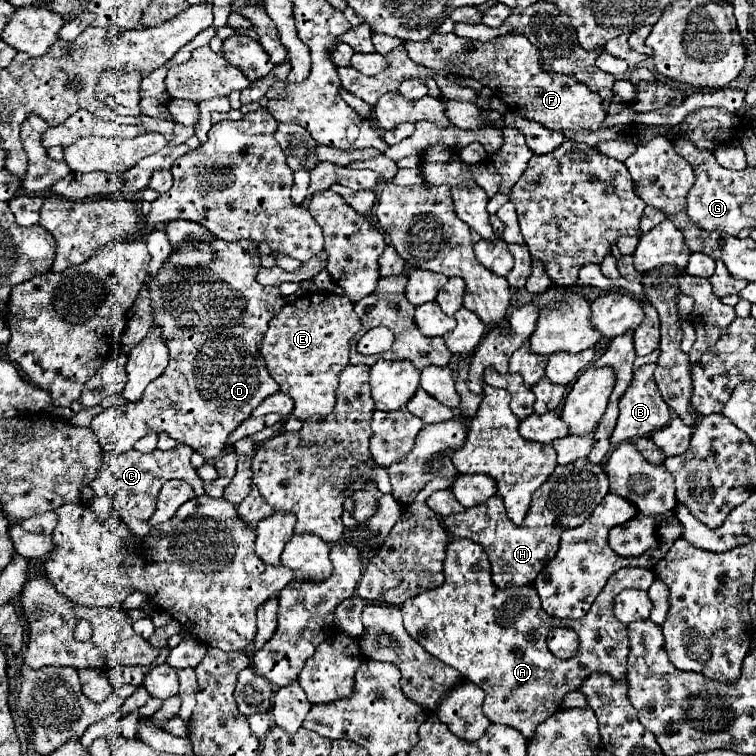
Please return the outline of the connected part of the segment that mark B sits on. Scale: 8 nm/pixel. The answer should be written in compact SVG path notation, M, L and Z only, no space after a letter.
M644 364L642 368L638 368L634 372L632 384L628 386L628 390L624 392L624 396L620 398L620 416L618 416L618 424L612 432L610 442L614 446L618 446L624 440L636 440L636 438L646 438L652 432L664 428L670 422L670 408L668 404L662 400L658 386L654 382L654 364Z

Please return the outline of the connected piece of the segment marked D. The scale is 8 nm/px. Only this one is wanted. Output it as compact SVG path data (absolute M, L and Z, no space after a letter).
M220 238L210 240L210 248L214 248L214 260L204 266L192 266L180 270L180 266L164 264L156 276L146 280L152 306L152 326L162 330L162 338L168 344L170 362L162 376L158 376L142 396L140 402L124 404L120 408L108 408L98 414L90 428L98 436L98 444L102 452L128 452L132 444L146 434L166 432L170 438L180 444L190 446L194 452L200 452L204 458L216 458L224 450L224 442L250 414L252 410L270 394L278 392L280 386L268 374L264 366L264 358L260 354L262 338L268 330L268 322L280 312L286 304L280 296L278 288L260 286L256 282L256 272L260 268L260 254L252 240L236 240L226 242Z

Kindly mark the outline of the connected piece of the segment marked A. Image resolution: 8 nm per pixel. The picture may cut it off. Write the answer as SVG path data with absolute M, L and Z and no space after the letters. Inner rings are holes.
M452 540L446 546L444 584L436 590L420 592L402 604L404 626L432 656L456 668L486 692L484 716L490 722L508 724L522 732L524 738L532 738L536 726L550 716L550 708L544 706L542 696L550 694L554 700L552 708L558 708L562 696L578 690L580 680L592 674L592 670L606 670L612 678L626 676L630 652L628 632L626 626L614 618L610 606L614 606L614 598L624 588L648 590L656 576L644 568L618 570L582 620L556 620L542 610L534 586L518 588L516 596L498 596L488 568L490 562L480 544L472 540ZM552 626L572 626L580 634L576 658L560 660L548 650L546 636Z

